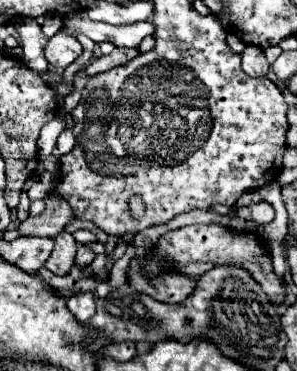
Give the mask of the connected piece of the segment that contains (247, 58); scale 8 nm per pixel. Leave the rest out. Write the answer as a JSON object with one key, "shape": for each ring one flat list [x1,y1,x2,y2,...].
{"shape":[[246,46,242,52,242,70,248,76,266,76,270,66,264,58,264,52,258,50,256,46]]}

